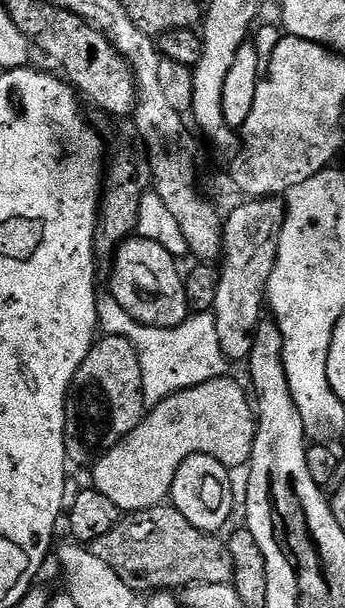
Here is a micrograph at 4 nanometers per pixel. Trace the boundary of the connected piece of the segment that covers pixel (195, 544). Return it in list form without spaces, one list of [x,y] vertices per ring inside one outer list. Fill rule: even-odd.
[[[162,504],[126,513],[107,536],[99,536],[99,540],[91,543],[91,549],[132,590],[156,592],[195,584],[232,583],[229,543],[224,537],[217,537],[221,536],[195,528],[195,524],[191,524],[191,520],[173,505]]]

